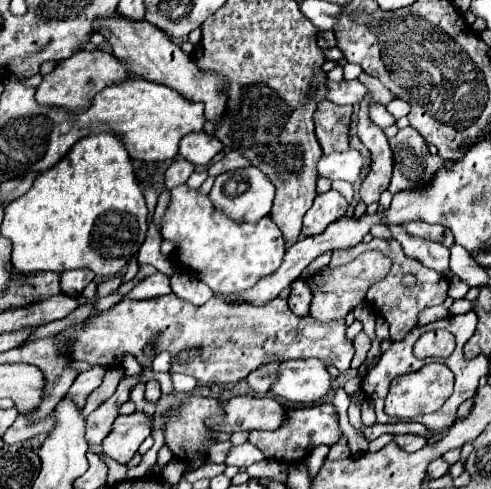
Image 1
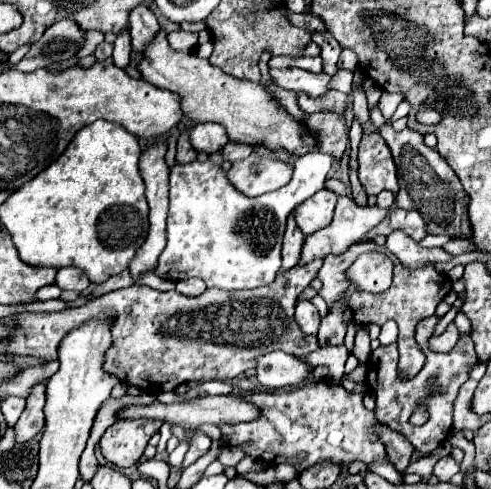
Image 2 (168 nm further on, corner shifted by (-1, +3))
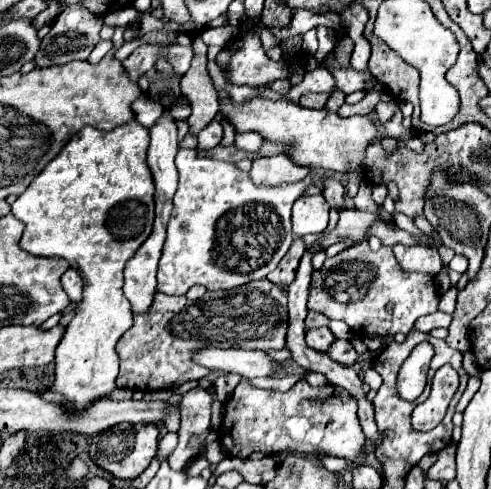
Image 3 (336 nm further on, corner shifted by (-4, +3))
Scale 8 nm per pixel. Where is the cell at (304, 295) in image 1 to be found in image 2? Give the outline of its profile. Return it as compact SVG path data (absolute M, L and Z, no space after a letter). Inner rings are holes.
M303 300L303 302L299 302L299 304L297 304L297 308L295 308L295 320L297 320L297 324L301 326L303 334L313 336L313 334L317 334L317 332L319 332L321 316L319 316L317 308L315 308L311 302Z

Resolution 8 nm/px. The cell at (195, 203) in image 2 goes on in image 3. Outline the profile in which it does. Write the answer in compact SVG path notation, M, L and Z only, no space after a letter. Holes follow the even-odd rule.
M180 148L176 154L176 168L180 172L180 180L178 180L178 190L174 194L174 210L172 210L172 218L168 222L168 236L166 236L166 244L162 250L162 258L158 264L158 290L164 294L174 294L174 296L182 296L186 294L186 290L194 284L202 284L208 290L230 290L242 284L248 284L252 280L260 280L266 278L276 266L278 262L284 258L284 254L288 252L294 236L292 236L292 220L290 220L290 212L292 212L292 204L304 196L304 192L314 184L316 172L312 170L304 180L300 182L292 182L292 184L280 184L280 186L254 186L250 176L242 170L238 170L232 162L220 162L220 160L212 160L206 156L198 156L198 152L194 148Z

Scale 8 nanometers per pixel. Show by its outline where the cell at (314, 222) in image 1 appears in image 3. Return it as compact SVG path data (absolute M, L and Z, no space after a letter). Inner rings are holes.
M322 194L298 198L292 208L294 234L300 238L308 234L320 234L328 226L328 212L330 206Z

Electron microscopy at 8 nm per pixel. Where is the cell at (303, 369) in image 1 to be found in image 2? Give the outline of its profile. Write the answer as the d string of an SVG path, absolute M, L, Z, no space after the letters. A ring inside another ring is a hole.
M269 352L259 356L255 362L257 362L255 366L257 380L267 390L297 388L303 384L303 378L311 372L307 364L285 352Z

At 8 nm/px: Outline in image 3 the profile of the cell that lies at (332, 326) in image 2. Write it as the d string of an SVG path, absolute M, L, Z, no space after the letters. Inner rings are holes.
M336 338L332 342L332 348L328 348L328 356L332 356L332 360L336 360L340 364L348 364L348 366L352 366L358 358L352 344L348 340L340 340L340 338Z

